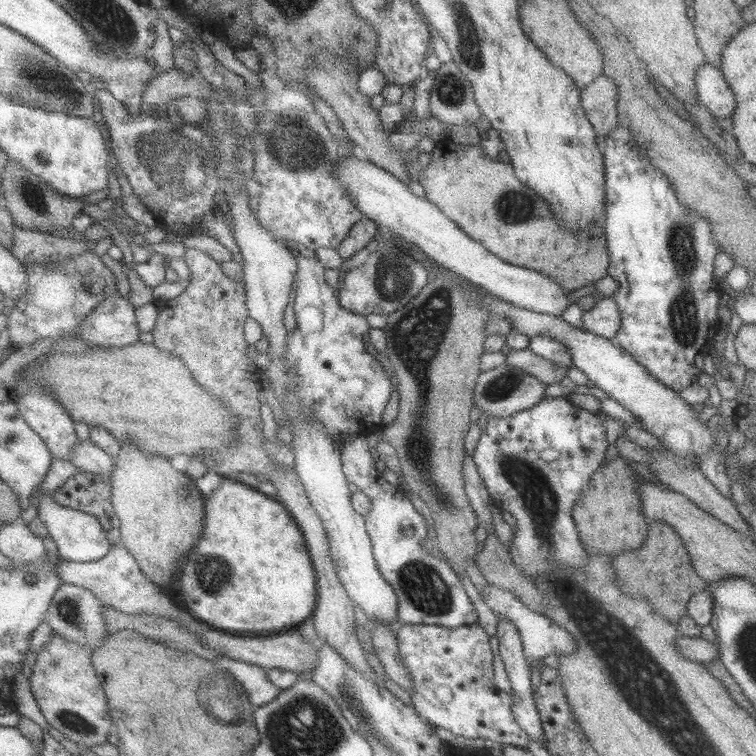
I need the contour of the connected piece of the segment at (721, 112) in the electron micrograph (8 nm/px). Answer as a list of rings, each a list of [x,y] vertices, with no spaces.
[[[704,63],[698,68],[694,80],[700,103],[717,118],[731,117],[735,107],[735,94],[725,81],[721,69]]]

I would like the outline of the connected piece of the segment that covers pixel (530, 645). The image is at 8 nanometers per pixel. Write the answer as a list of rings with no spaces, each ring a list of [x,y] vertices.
[[[488,583],[485,593],[482,593],[481,596],[499,620],[508,619],[512,624],[515,624],[522,637],[524,656],[530,666],[532,663],[542,660],[544,656],[550,656],[550,654],[572,654],[579,647],[578,641],[570,634],[569,630],[549,619],[546,615],[530,610],[510,591]]]

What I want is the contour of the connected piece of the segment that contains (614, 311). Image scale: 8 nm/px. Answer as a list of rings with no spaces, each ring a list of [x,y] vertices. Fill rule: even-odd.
[[[600,297],[596,305],[582,317],[584,328],[598,336],[614,340],[621,328],[620,310],[612,297]]]

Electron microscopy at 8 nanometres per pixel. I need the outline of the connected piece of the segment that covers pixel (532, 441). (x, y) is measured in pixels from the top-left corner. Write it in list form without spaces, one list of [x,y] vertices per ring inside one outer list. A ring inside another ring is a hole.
[[[545,397],[538,404],[528,408],[528,410],[511,414],[504,418],[498,418],[497,416],[490,416],[486,427],[481,433],[480,440],[474,451],[473,461],[476,463],[477,469],[481,474],[482,480],[488,489],[491,500],[496,507],[502,510],[507,510],[516,518],[516,533],[513,534],[511,545],[509,548],[513,563],[528,577],[542,576],[547,572],[558,570],[558,568],[571,568],[577,570],[588,562],[587,552],[580,542],[578,530],[572,516],[572,511],[575,502],[581,498],[581,494],[589,487],[590,479],[592,475],[603,465],[605,462],[604,454],[608,450],[608,440],[606,439],[606,427],[602,425],[602,418],[597,413],[588,412],[578,406],[570,404],[566,397]],[[544,450],[554,450],[558,456],[554,460],[544,460],[540,454]]]

